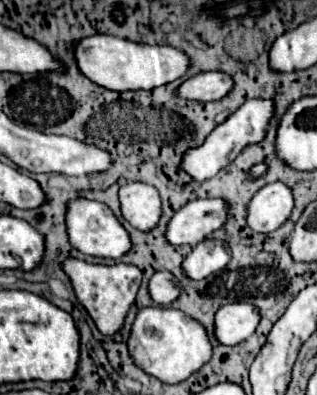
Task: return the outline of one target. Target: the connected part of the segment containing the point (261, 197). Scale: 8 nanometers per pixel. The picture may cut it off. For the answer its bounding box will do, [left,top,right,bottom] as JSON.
[248,181,294,233]

